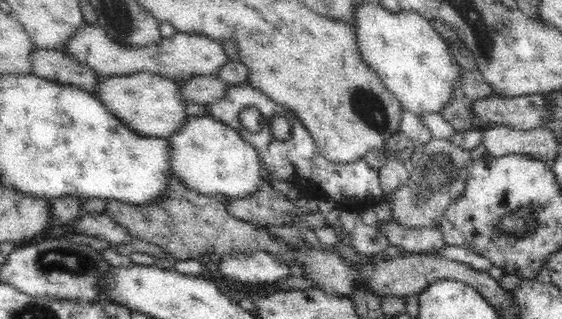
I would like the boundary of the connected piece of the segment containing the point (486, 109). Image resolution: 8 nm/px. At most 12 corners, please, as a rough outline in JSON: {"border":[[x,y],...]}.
{"border":[[543,94],[472,103],[481,122],[515,129],[545,125]]}

